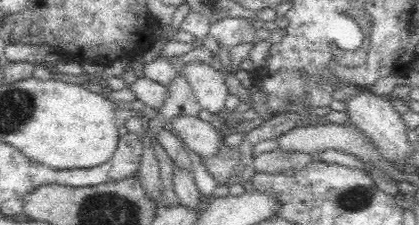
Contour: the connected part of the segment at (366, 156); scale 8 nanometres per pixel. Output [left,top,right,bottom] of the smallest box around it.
[278,123,399,178]

